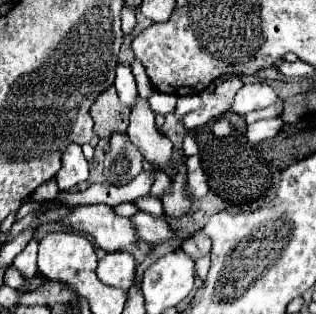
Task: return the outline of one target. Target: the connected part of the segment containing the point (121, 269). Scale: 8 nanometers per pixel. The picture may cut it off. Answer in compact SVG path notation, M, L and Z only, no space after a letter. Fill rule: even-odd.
M108 253L104 259L100 259L98 263L98 277L104 285L110 285L110 287L118 287L118 289L124 289L128 293L128 289L132 287L132 281L136 277L136 259L132 253Z

